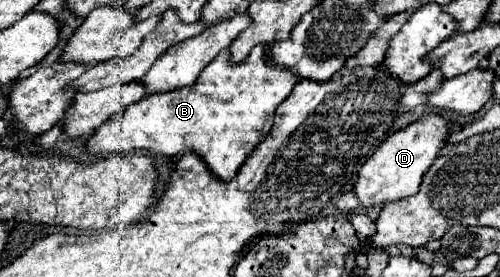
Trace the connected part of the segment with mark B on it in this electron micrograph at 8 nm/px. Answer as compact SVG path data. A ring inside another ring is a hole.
M263 46L253 48L251 54L237 64L229 64L229 52L223 50L213 62L209 62L205 66L205 70L199 74L195 86L179 88L173 92L157 94L157 96L147 96L147 98L131 104L125 112L111 116L107 122L95 130L93 136L89 136L87 150L93 156L127 154L131 150L149 150L155 156L177 158L183 154L183 148L187 148L193 154L201 156L201 160L215 174L215 178L229 182L235 178L241 164L249 156L249 152L265 138L265 132L269 132L269 128L273 126L277 106L289 96L289 92L293 90L295 84L297 84L297 78L291 72L271 70L271 66L267 66L263 62Z

